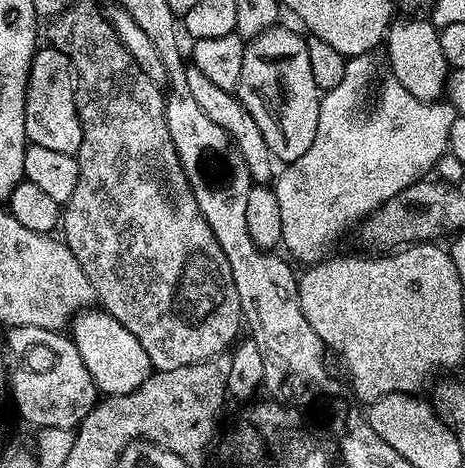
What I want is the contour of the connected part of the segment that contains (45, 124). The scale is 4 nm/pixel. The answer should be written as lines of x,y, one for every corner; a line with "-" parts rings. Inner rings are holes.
51,47
37,48
30,67
26,91
26,135
31,144
54,151
75,154
82,143
82,123
76,110
76,83
72,64
62,51

